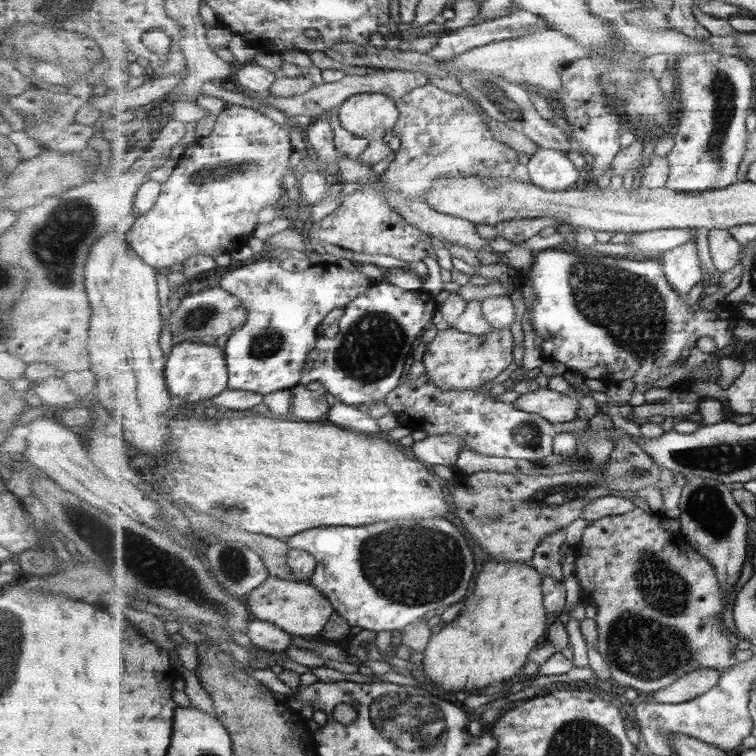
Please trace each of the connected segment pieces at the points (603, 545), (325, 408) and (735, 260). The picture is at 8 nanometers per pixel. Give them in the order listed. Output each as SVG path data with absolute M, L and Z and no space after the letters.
M641 508L619 517L606 517L587 526L582 534L582 538L578 545L574 547L575 562L574 575L582 589L582 600L589 600L597 606L597 628L599 628L599 638L597 638L597 647L599 652L605 658L609 670L611 670L612 678L622 687L631 687L637 690L642 696L649 695L667 688L671 684L675 684L675 680L686 676L691 672L702 669L714 669L717 671L732 670L735 664L737 648L736 641L730 634L723 633L723 608L725 608L725 591L721 589L721 581L717 576L715 565L703 555L683 536L678 533L669 532L663 528L663 516L655 513L645 512Z
M305 385L291 389L293 415L298 421L324 422L330 412L328 394L325 391L309 390Z
M713 229L708 234L708 245L713 264L720 276L727 276L728 271L741 261L743 245L730 229Z

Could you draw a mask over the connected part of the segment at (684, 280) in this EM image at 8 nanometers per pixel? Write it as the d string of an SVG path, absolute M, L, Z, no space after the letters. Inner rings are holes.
M687 242L679 248L667 251L662 256L667 280L671 280L673 290L677 290L681 296L687 296L697 282L703 281L706 271L697 255L697 245L701 242Z

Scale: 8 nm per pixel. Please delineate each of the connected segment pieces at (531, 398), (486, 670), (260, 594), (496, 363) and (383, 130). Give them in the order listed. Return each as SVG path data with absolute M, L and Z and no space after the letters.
M541 388L519 396L514 404L529 414L539 414L553 424L576 420L579 410L579 399L569 398L567 394Z
M493 559L483 565L483 572L477 576L477 582L475 582L475 590L469 594L469 598L465 600L465 608L461 608L458 616L449 622L443 629L437 634L434 634L429 642L429 646L424 650L423 658L423 673L427 676L430 682L434 682L439 688L444 689L447 692L451 692L456 696L459 696L459 692L469 692L475 688L483 688L489 686L491 682L512 682L521 673L521 668L527 664L530 659L531 651L537 647L537 644L541 642L541 638L545 636L547 632L547 622L549 622L549 616L545 612L544 594L543 594L543 574L540 573L532 564L528 563L515 563L512 561L499 561Z
M269 576L259 588L249 592L246 600L251 608L251 614L255 617L254 620L275 623L275 626L281 627L289 634L303 638L321 635L335 612L330 599L315 585L274 576Z
M458 328L437 332L434 339L426 345L422 357L426 375L446 392L451 390L478 390L502 374L513 364L515 340L509 328L497 329L483 335L473 335Z
M357 94L337 110L343 127L355 136L369 140L388 137L400 117L396 101L386 94Z

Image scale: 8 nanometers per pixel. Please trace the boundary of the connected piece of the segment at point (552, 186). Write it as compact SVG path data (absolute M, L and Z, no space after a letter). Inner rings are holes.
M541 148L526 165L530 180L540 188L547 190L567 190L574 186L581 176L569 156L558 150Z

